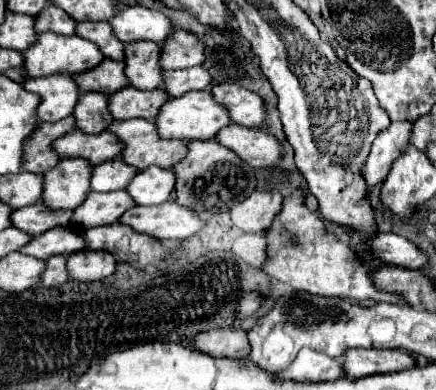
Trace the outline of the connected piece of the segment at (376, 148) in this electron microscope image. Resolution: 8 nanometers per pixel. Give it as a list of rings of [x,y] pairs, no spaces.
[[[398,121],[398,123],[390,123],[390,127],[386,131],[380,131],[376,135],[370,155],[366,157],[366,163],[362,165],[362,177],[368,185],[368,189],[386,181],[392,161],[408,145],[410,129],[412,129],[410,121]]]

